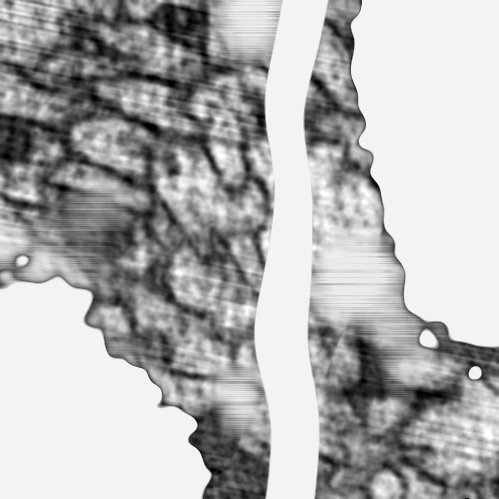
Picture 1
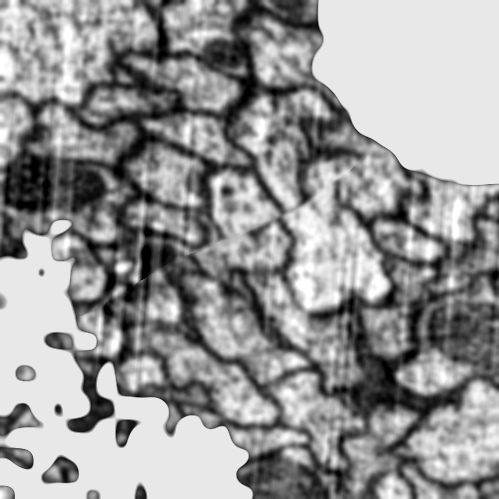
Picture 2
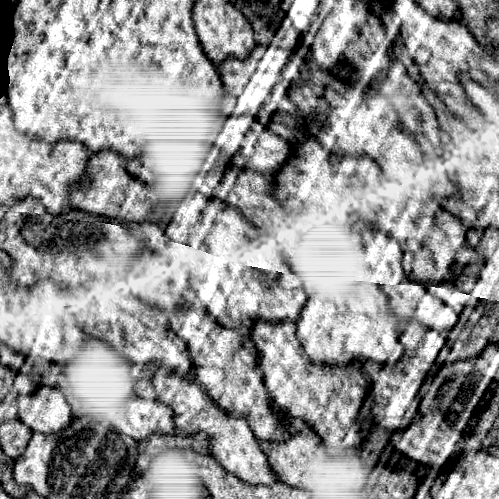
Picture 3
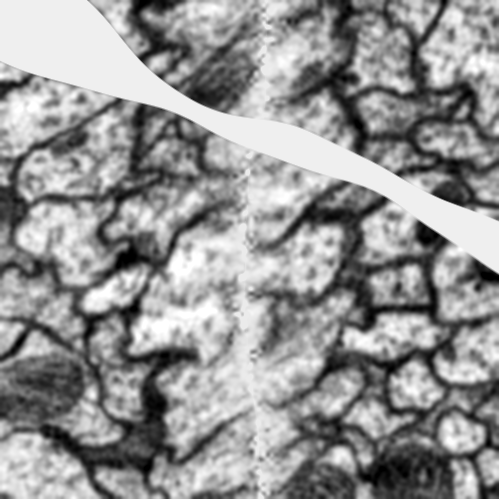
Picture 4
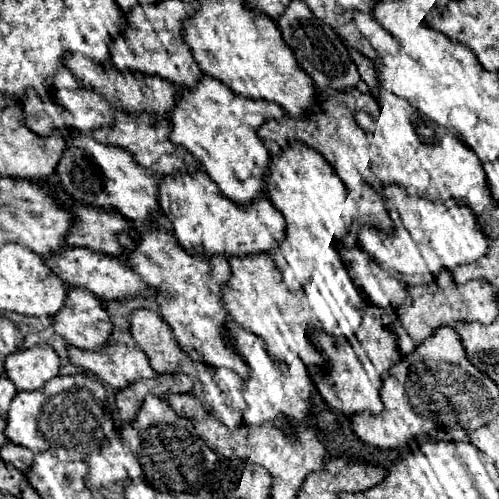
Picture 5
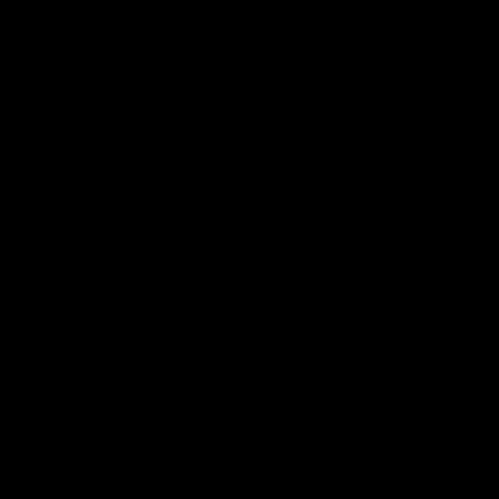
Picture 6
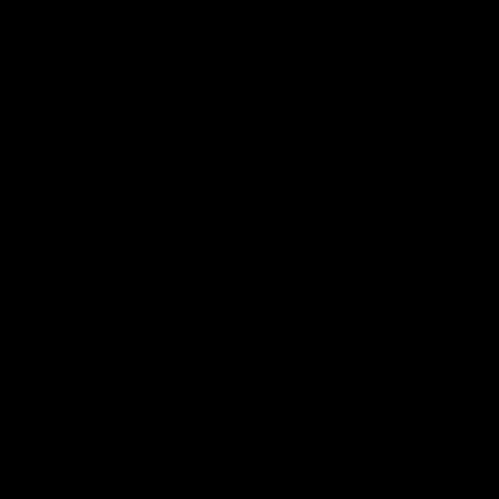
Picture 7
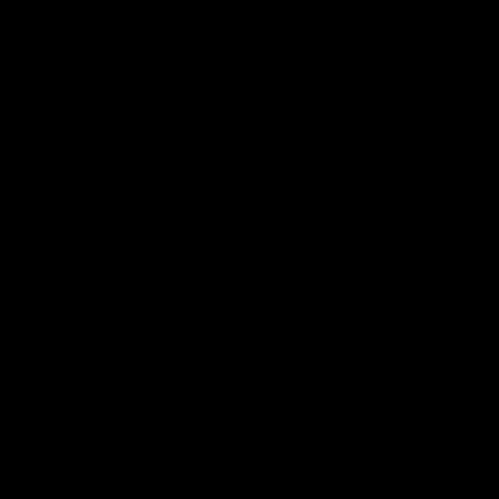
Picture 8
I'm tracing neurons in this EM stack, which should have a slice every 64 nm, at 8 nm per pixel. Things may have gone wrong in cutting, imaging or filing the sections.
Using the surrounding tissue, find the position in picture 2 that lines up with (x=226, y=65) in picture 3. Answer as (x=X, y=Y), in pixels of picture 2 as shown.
(x=157, y=1)

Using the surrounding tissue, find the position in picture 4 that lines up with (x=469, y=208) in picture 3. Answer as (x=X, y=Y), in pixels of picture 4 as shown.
(x=109, y=191)

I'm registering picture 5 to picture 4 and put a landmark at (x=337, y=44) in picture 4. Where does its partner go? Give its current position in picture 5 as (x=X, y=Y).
(x=214, y=46)

